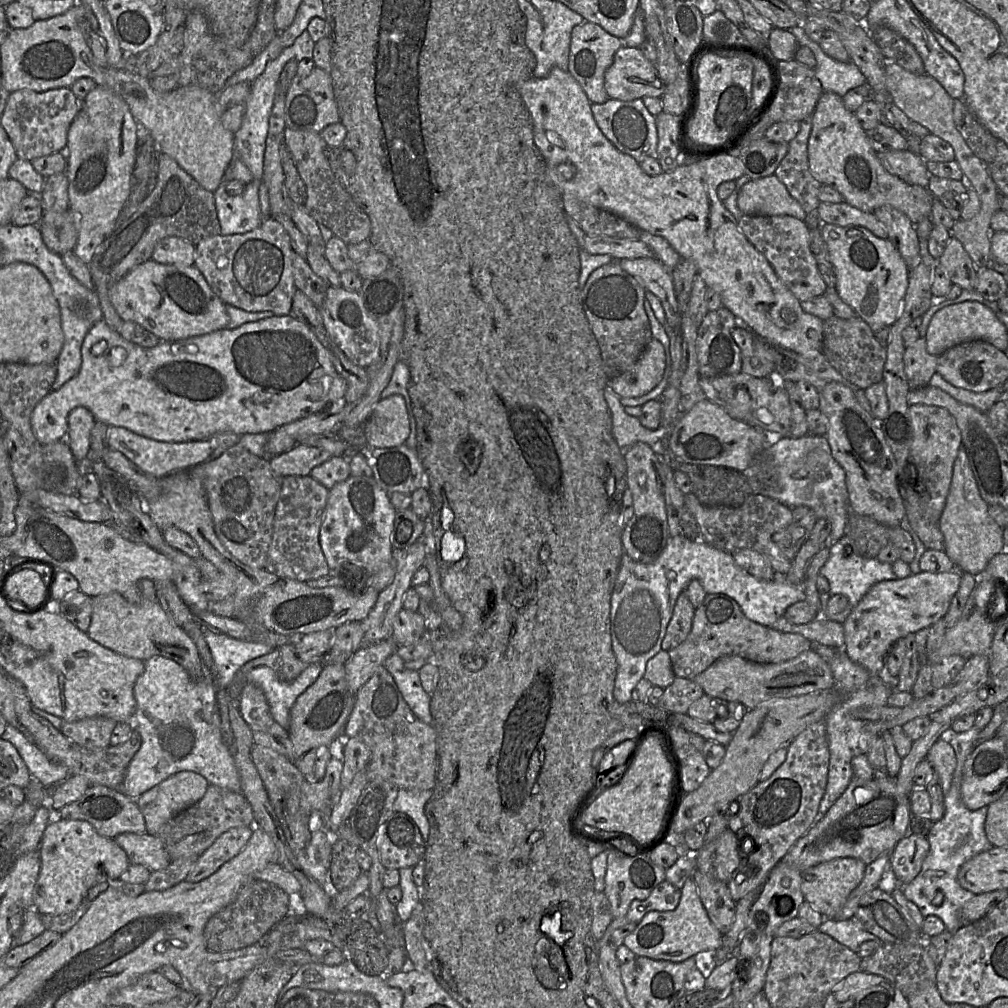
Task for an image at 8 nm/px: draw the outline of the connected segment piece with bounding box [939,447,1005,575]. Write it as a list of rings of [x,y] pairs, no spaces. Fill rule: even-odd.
[[[959,450],[939,527],[944,536],[945,553],[963,573],[980,575],[990,560],[1005,549],[1003,528],[989,515],[989,505],[980,495],[967,453]]]

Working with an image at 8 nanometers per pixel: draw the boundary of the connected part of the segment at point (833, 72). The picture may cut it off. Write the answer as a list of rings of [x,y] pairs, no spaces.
[[[803,24],[786,30],[795,36],[799,45],[806,46],[813,53],[816,60],[814,72],[824,92],[835,93],[843,97],[851,89],[866,83],[864,75],[854,62],[851,60],[839,62],[827,56],[819,43],[812,41],[807,36]]]

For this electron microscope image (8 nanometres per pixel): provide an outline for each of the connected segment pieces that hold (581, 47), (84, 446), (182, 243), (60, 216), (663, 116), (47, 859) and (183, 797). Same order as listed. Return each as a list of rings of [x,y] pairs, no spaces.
[[[584,21],[572,29],[568,72],[579,83],[591,103],[601,104],[609,99],[604,88],[604,74],[613,63],[616,51],[622,46],[622,39],[609,34],[598,24]]]
[[[76,407],[68,415],[68,431],[66,441],[75,459],[80,463],[79,468],[86,468],[89,464],[87,456],[91,447],[91,430],[95,419],[85,407]]]
[[[166,237],[155,245],[151,259],[160,264],[193,266],[195,246],[179,237]]]
[[[69,211],[44,213],[38,224],[45,245],[62,256],[73,251],[78,239],[74,215]]]
[[[661,112],[655,119],[658,138],[655,158],[666,172],[680,164],[681,154],[677,147],[680,115]]]
[[[57,814],[45,829],[38,852],[41,868],[33,908],[41,915],[75,911],[89,889],[109,879],[119,879],[129,866],[127,854],[114,839],[99,835],[85,820],[64,820]]]
[[[181,771],[144,792],[135,801],[144,817],[146,832],[156,835],[171,818],[198,802],[208,785],[200,774]]]

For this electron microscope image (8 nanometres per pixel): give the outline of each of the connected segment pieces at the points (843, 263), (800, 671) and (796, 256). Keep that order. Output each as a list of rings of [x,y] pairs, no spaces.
[[[821,224],[839,297],[875,332],[891,327],[900,316],[909,283],[909,267],[889,239],[880,239],[861,226]]]
[[[812,649],[780,663],[756,663],[738,655],[726,655],[691,680],[703,689],[704,694],[726,702],[742,703],[748,709],[766,701],[802,696],[835,687],[829,663]]]
[[[743,215],[737,220],[737,226],[756,250],[765,256],[783,285],[800,302],[825,294],[827,284],[810,250],[810,230],[804,221],[788,215]]]

